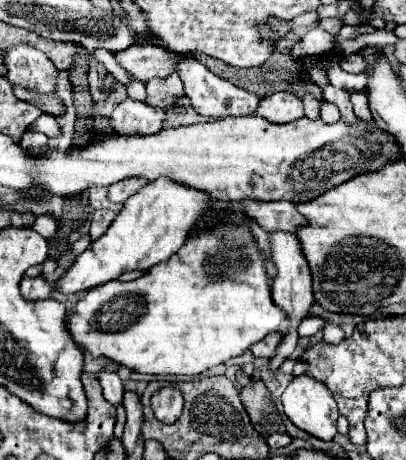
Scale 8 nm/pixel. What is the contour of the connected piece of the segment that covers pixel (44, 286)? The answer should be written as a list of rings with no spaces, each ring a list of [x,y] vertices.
[[[24,276],[22,278],[22,284],[20,284],[20,290],[24,292],[24,298],[28,300],[34,300],[34,298],[46,298],[52,294],[52,286],[44,280],[44,276]]]

